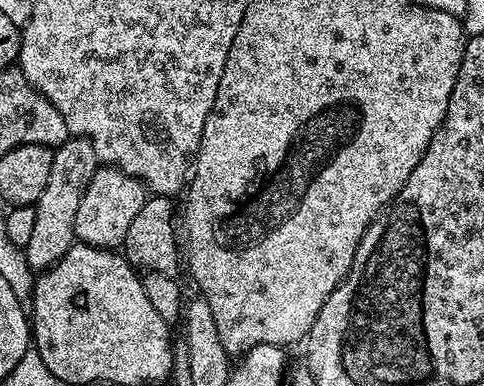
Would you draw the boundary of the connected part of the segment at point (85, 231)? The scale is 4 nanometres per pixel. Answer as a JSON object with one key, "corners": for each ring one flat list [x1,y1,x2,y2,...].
{"corners":[[98,166,79,203,79,213,75,215,75,236,89,247,117,249,124,244,131,221,135,221,143,209,147,198,147,188,135,177,123,173,117,167]]}

